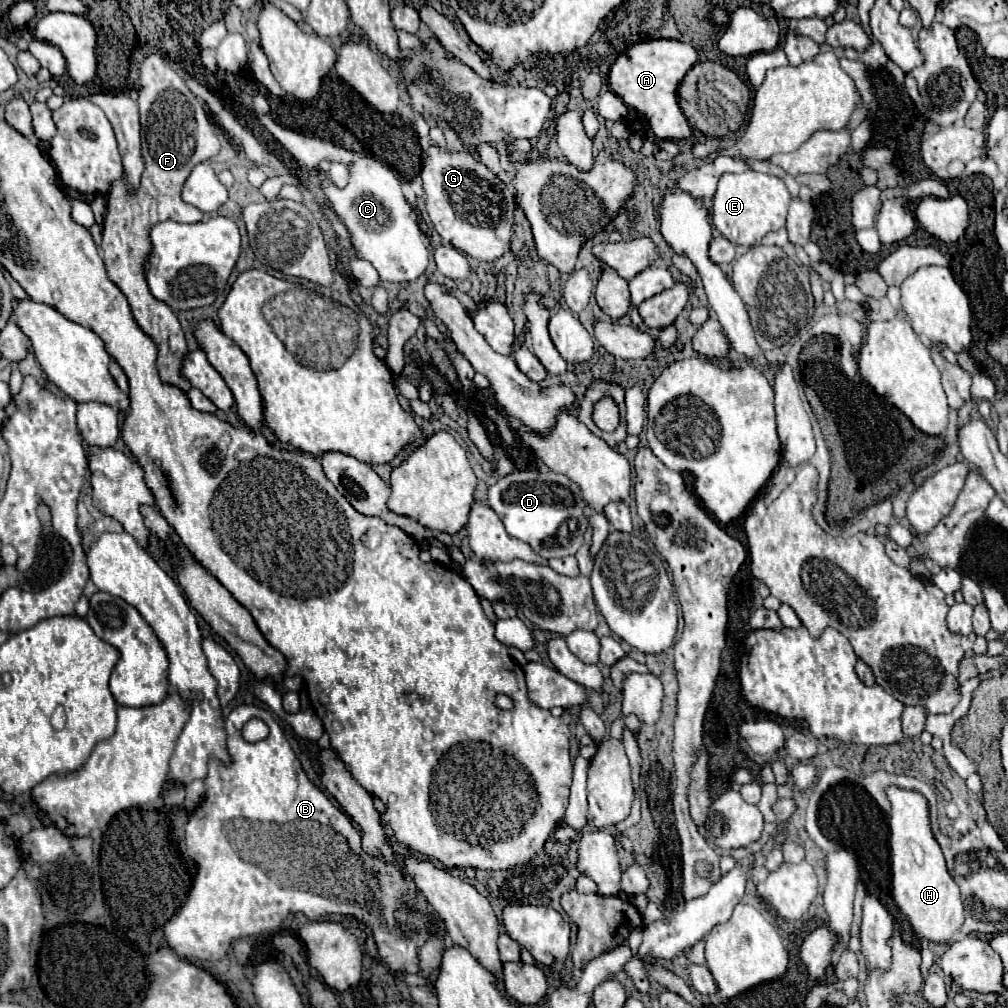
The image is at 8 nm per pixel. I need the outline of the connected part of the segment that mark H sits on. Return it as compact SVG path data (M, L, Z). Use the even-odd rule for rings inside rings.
M886 788L892 802L890 814L890 856L894 901L908 918L912 934L918 940L950 944L952 936L964 924L964 906L952 876L948 874L942 850L930 832L926 798L912 790Z

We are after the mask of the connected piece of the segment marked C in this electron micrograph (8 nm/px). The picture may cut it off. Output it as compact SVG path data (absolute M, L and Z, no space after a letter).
M360 156L348 166L348 186L338 188L332 178L320 178L320 188L336 216L350 232L350 240L358 258L372 262L380 280L414 282L428 266L428 238L418 226L418 218L402 194L400 176L384 162Z

